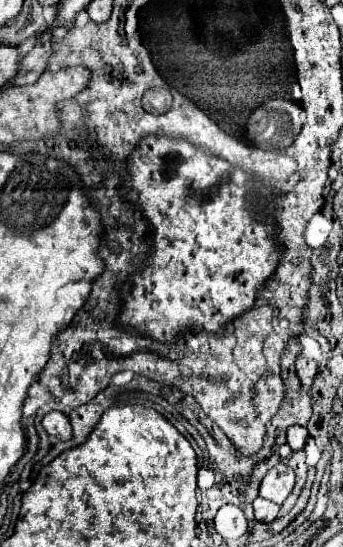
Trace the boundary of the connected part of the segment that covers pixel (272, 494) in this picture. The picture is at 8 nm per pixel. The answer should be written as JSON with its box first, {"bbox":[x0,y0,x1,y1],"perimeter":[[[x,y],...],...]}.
{"bbox":[258,462,294,504],"perimeter":[[[280,462],[266,472],[266,476],[260,482],[258,494],[266,500],[282,504],[286,496],[292,492],[292,486],[294,486],[294,470]]]}

